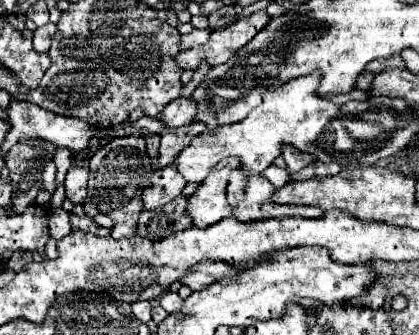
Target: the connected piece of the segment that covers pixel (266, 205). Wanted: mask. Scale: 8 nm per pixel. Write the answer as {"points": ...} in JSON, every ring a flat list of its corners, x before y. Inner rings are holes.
{"points":[[234,169,227,186,227,201,238,221,258,221,272,217,322,217,322,209,306,205,278,205,270,197,276,187,262,175,244,175,242,169]]}

